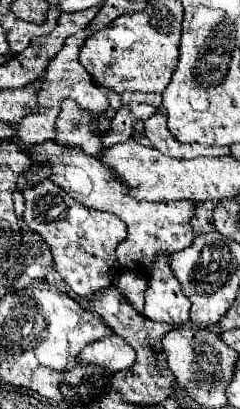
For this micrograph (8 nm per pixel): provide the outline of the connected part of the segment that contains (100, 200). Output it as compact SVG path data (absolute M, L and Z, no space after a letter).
M47 140L31 150L35 162L51 164L51 180L63 188L69 196L79 200L87 208L111 212L127 224L127 238L117 246L117 260L127 270L149 270L159 252L179 252L193 242L191 216L195 204L189 200L181 202L137 202L125 194L125 188L113 178L111 170L101 164L101 156L83 154L77 146L63 148L53 140Z

